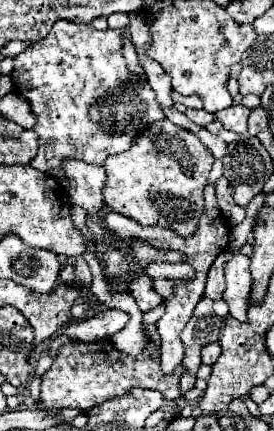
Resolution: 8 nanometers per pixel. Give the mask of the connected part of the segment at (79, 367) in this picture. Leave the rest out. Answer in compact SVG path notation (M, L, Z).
M109 339L93 341L93 343L71 343L63 347L53 361L51 369L41 377L41 403L49 409L57 407L75 407L79 411L89 411L95 405L101 405L107 399L125 395L131 387L157 389L165 399L181 397L179 391L179 375L183 371L175 369L173 375L163 375L159 367L159 357L151 357L153 343L139 357L129 357L119 353Z

